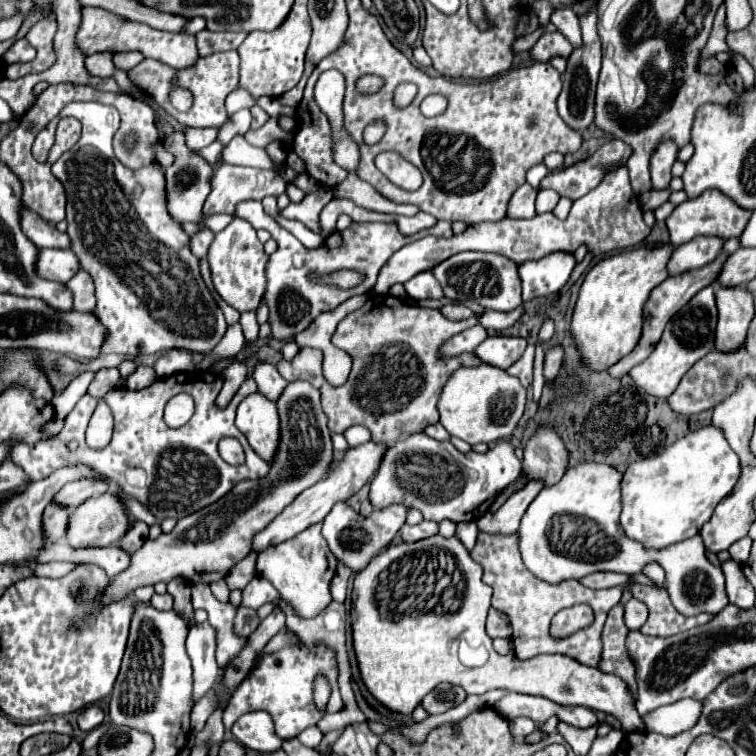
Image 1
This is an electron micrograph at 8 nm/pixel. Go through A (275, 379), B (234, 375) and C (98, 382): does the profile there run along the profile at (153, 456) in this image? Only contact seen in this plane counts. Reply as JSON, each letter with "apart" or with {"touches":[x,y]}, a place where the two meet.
{"A":{"touches":[256,383]},"B":{"touches":[221,389]},"C":{"touches":[92,396]}}

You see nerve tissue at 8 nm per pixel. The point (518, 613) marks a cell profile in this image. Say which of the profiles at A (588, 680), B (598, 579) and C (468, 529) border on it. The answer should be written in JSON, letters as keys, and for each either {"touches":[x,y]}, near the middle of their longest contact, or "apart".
{"A":{"touches":[555,653]},"B":{"touches":[600,588]},"C":{"touches":[475,541]}}

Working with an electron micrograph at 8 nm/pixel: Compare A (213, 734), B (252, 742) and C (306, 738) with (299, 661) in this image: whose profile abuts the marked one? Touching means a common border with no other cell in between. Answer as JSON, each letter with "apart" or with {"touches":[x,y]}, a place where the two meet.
{"A":{"touches":[222,722]},"B":{"touches":[262,711]},"C":{"touches":[306,728]}}

